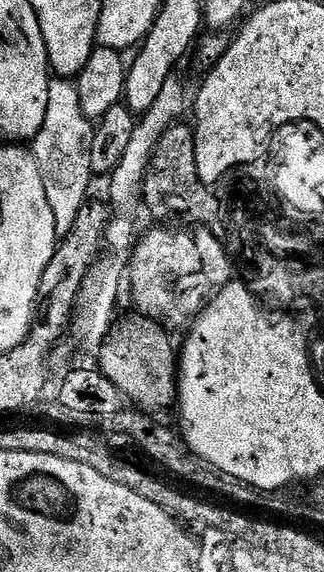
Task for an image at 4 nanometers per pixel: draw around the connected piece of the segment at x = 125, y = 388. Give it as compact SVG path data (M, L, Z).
M147 314L136 315L114 323L95 364L134 409L158 422L169 422L178 407L179 352L158 319Z

